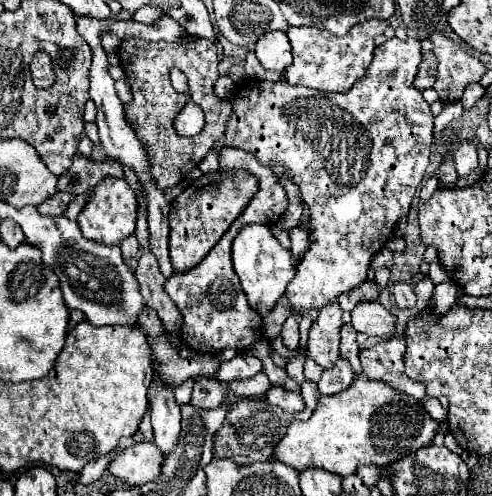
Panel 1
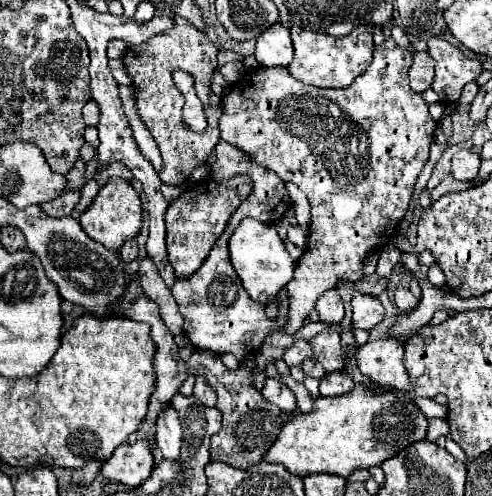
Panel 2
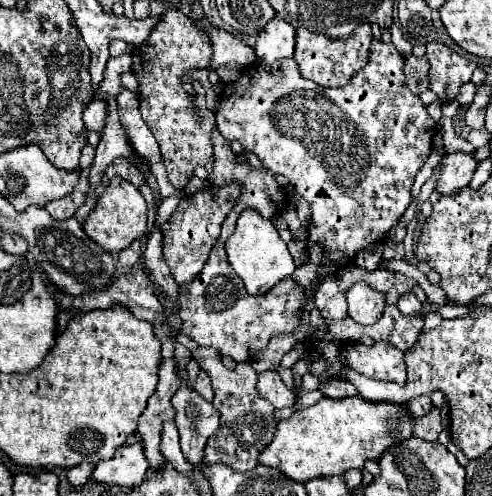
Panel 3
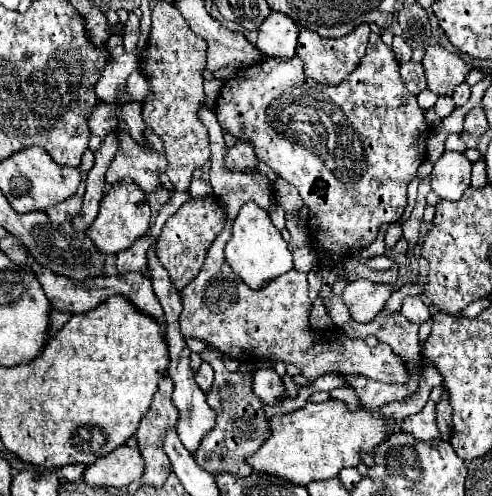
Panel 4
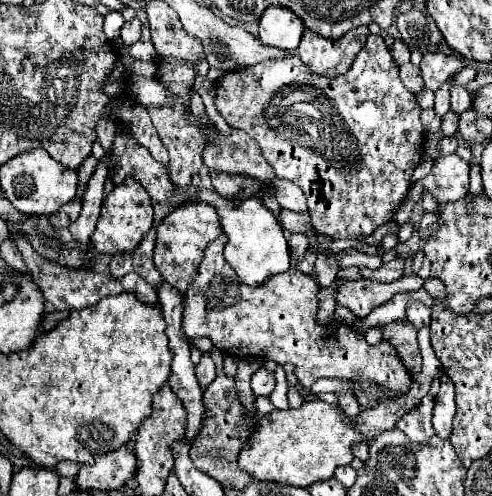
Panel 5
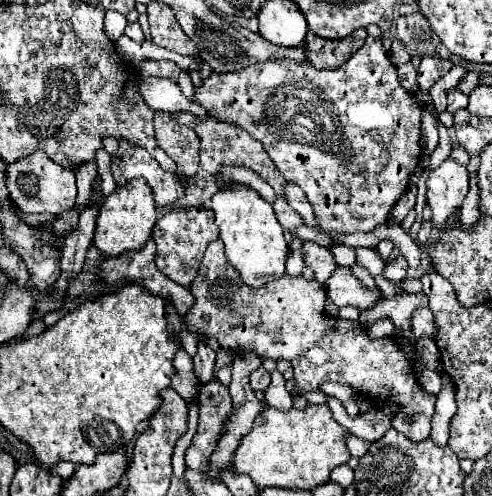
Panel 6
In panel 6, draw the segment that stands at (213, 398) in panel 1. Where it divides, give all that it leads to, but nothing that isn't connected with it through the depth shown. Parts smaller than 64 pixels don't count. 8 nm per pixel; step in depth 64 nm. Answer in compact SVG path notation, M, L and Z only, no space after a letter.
M200 338L198 354L194 356L194 372L200 378L200 384L208 384L210 380L214 380L214 370L216 370L214 358L216 358L216 354Z

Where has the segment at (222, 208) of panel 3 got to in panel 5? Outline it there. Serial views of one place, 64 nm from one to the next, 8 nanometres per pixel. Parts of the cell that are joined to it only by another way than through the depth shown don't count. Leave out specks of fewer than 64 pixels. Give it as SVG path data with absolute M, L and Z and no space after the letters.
M198 200L184 202L158 224L158 238L156 238L156 248L154 248L154 264L158 272L166 278L168 284L172 284L184 294L190 282L198 274L198 266L204 258L204 250L208 242L216 240L220 234L222 234L220 216L212 204L198 202Z

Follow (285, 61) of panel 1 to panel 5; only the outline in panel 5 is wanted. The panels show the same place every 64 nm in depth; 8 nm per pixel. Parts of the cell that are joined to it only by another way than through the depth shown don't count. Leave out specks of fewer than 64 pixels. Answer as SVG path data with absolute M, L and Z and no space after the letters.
M268 6L264 10L264 16L260 18L258 40L264 46L294 52L300 44L302 32L304 32L304 24L294 12L288 12L288 8L280 8L280 6Z

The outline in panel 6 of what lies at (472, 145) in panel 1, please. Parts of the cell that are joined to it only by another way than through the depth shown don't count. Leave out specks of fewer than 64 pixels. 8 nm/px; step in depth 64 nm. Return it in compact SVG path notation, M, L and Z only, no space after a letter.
M448 158L438 168L428 172L426 188L426 200L432 210L432 224L442 228L460 208L468 192L468 170L466 166Z

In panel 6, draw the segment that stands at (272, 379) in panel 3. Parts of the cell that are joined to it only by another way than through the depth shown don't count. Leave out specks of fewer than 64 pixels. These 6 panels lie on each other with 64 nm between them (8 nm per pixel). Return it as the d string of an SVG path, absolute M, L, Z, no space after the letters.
M258 368L256 372L250 374L250 386L254 392L264 392L270 384L270 374L264 368Z

